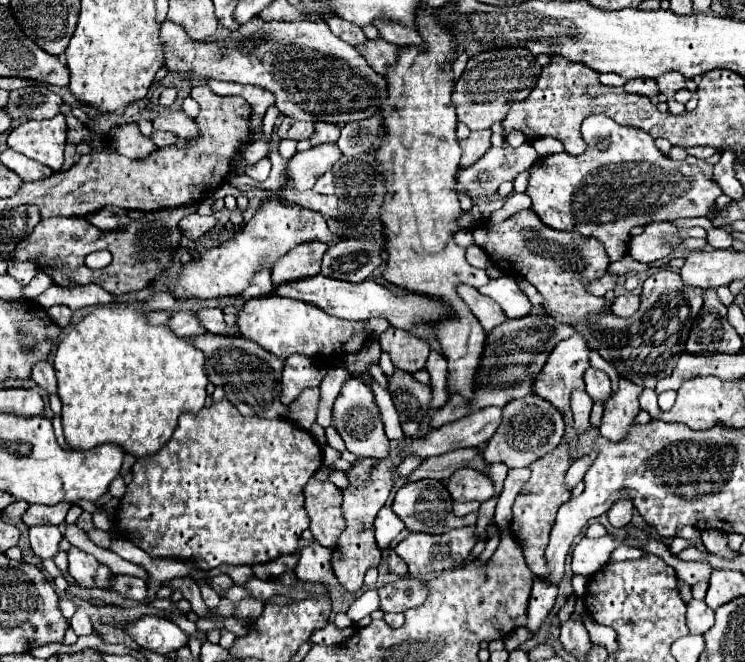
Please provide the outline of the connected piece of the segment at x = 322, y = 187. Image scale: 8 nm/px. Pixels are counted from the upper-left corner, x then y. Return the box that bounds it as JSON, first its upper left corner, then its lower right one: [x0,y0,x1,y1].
[312,171,334,195]

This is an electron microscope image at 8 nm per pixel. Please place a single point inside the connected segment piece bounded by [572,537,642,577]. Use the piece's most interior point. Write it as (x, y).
(590, 555)

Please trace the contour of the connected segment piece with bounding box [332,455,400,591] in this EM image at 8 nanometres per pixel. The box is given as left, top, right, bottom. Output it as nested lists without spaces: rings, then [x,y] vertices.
[[[386,457],[380,459],[378,465],[374,465],[374,459],[360,459],[358,463],[352,465],[348,471],[350,487],[344,489],[344,503],[342,503],[342,513],[346,517],[346,529],[340,535],[340,543],[334,549],[332,557],[332,567],[338,577],[338,581],[348,589],[348,591],[358,591],[362,587],[364,575],[370,567],[378,567],[382,561],[382,551],[376,545],[374,539],[374,519],[380,507],[386,503],[390,489],[392,489],[392,465],[398,465],[398,457]]]

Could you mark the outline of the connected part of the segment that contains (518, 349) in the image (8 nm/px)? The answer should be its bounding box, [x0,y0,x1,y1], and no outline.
[430,315,574,429]

